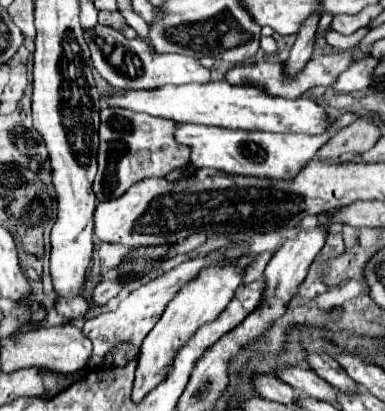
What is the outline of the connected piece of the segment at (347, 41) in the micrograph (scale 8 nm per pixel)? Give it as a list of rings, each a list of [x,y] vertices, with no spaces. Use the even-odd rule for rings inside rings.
[[[368,26],[362,27],[359,30],[357,30],[352,35],[342,35],[334,30],[327,30],[323,37],[327,41],[328,44],[332,45],[333,47],[339,48],[339,49],[350,49],[354,48],[360,40],[366,35],[366,32],[368,32],[369,28]]]

